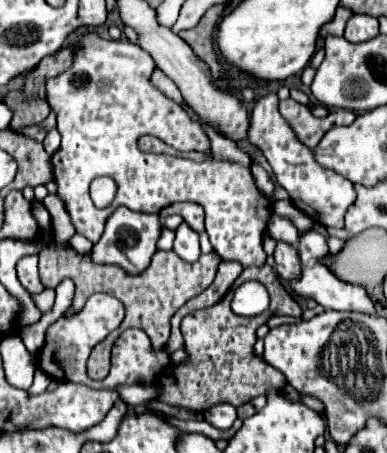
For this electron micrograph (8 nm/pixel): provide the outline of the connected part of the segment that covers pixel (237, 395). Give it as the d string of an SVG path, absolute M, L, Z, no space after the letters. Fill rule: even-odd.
M266 264L264 268L258 268L256 280L266 282L266 288L270 294L270 308L266 312L262 312L258 316L250 316L250 318L236 316L230 310L231 289L234 288L232 285L228 294L220 302L216 302L210 308L196 310L182 320L180 330L184 336L188 362L178 364L178 366L176 364L168 366L166 368L168 372L162 372L162 376L160 376L160 386L162 386L160 400L162 402L172 404L172 406L182 406L182 408L188 408L194 412L204 412L218 402L230 402L232 406L240 406L260 394L266 394L268 390L282 392L288 386L282 372L272 368L262 356L256 356L256 352L254 352L256 330L258 330L258 326L268 322L268 318L272 318L276 314L276 306L282 306L282 314L286 314L286 316L300 316L302 310L300 310L298 302L286 292L286 288L278 280L272 266Z

